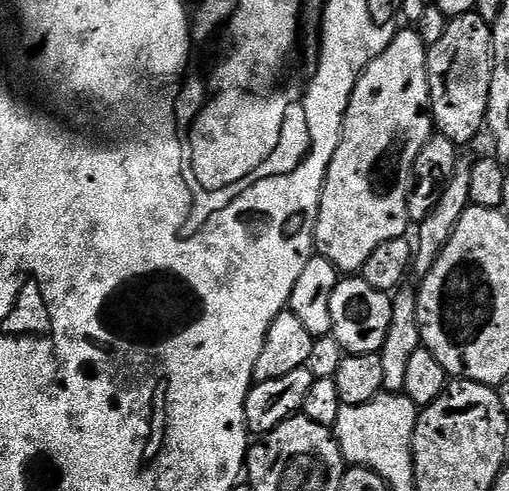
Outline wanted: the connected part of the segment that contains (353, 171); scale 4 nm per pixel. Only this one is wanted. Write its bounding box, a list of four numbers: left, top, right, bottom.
[315,28,433,274]

